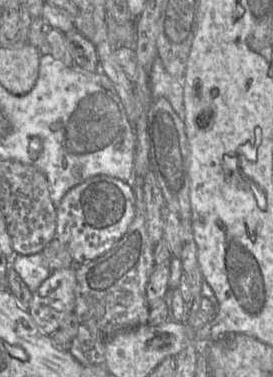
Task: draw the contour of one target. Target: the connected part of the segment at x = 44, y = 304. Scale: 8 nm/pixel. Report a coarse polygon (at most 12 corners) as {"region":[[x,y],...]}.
{"region":[[76,268],[52,271],[28,309],[51,336],[75,308]]}

